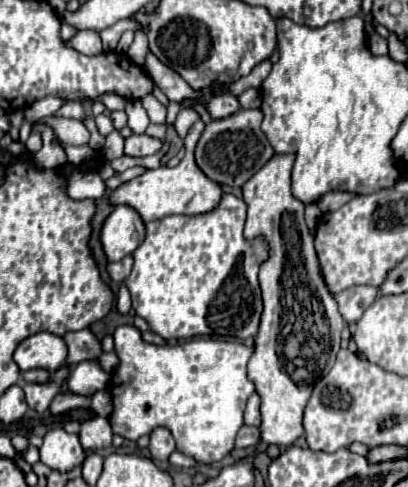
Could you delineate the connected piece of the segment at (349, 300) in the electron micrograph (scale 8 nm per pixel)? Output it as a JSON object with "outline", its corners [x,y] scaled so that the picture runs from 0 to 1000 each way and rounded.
{"outline":[[[868,587],[814,608],[828,620],[828,637],[848,657],[848,665],[863,665],[863,661],[877,661],[892,637],[922,616],[926,595],[917,587]]]}

